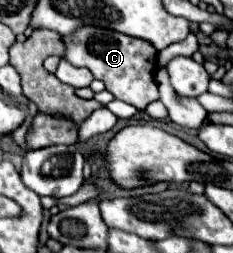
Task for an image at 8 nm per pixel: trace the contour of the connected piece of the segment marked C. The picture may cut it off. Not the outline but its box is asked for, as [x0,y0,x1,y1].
[64,26,160,110]

